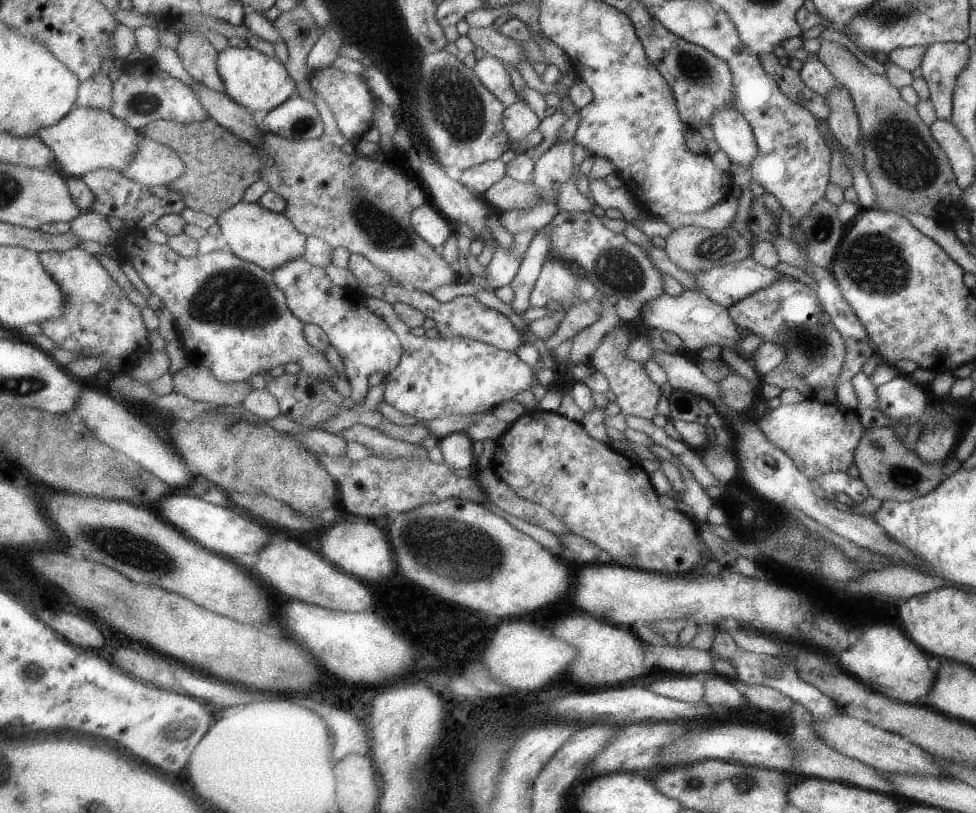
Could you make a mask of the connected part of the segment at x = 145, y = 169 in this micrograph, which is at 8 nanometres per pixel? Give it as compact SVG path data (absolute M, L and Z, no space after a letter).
M143 135L136 161L121 172L125 173L126 177L154 187L174 183L183 177L187 170L186 162L176 150Z

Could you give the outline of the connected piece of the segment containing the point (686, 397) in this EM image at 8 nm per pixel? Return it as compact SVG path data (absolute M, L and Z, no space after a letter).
M671 390L667 398L669 417L673 421L685 421L686 423L697 423L707 427L708 420L701 410L699 400L701 398L695 396L692 392L684 390Z

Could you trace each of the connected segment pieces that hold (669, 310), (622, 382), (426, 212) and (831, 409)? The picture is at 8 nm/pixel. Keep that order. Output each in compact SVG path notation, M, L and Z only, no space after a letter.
M683 289L681 294L675 296L661 293L659 296L643 303L642 306L638 305L638 307L638 318L639 321L644 324L644 328L654 328L658 332L667 331L671 334L675 333L679 338L681 338L682 346L685 350L698 352L698 350L701 350L701 347L706 347L709 345L717 345L720 347L727 345L732 347L733 351L738 355L738 353L734 350L734 344L740 335L738 326L728 315L726 308L723 308L717 303L711 302L706 296L703 296L697 291Z
M626 325L615 326L603 336L603 340L591 355L589 366L603 374L608 380L608 388L615 394L615 402L623 416L652 419L656 414L655 406L657 406L657 400L659 400L660 386L649 380L641 362L627 360L623 355L624 348L635 337L628 331Z
M431 203L418 206L412 214L416 231L431 246L443 246L455 234L456 226L443 212Z
M813 397L799 403L780 404L775 409L767 409L763 416L755 420L767 440L782 450L797 470L810 480L818 474L847 472L854 464L854 450L865 430L855 413L841 405L821 404Z

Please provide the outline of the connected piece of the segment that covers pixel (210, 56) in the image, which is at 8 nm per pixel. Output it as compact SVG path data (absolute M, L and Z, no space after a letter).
M185 33L181 35L177 52L185 68L199 83L220 93L226 92L226 86L218 67L219 51L213 43L199 33Z

